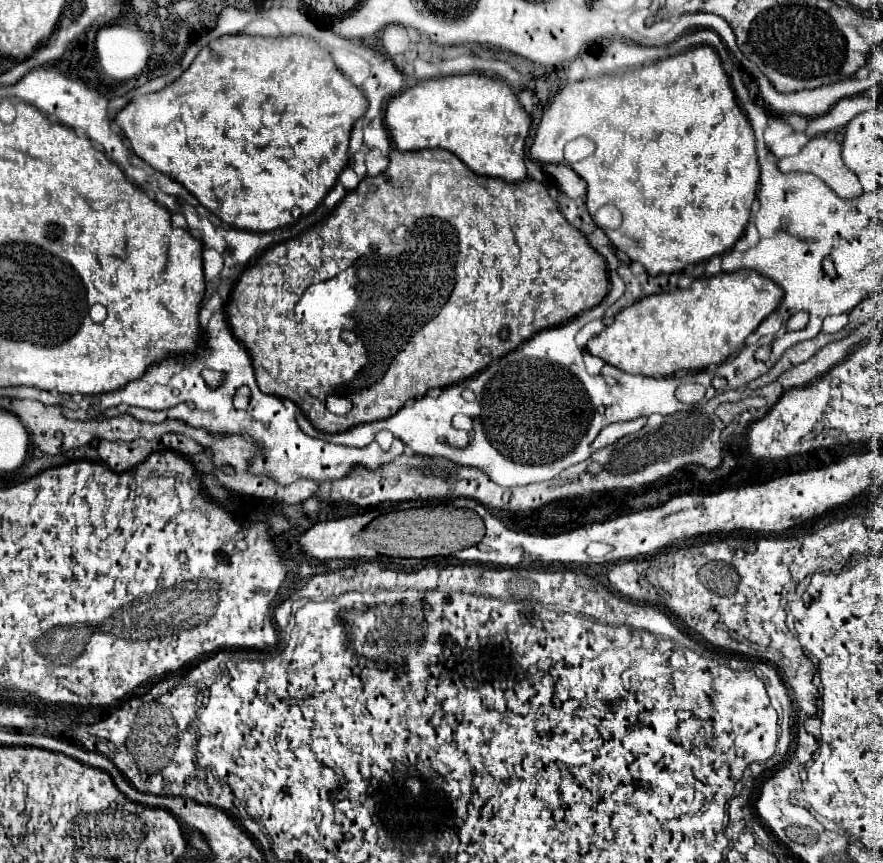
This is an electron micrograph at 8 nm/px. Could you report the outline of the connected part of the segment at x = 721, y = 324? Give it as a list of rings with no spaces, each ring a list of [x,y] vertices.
[[[748,268],[730,274],[722,272],[712,278],[696,280],[686,290],[654,294],[624,308],[610,326],[606,326],[598,336],[594,336],[588,342],[586,350],[602,358],[604,362],[620,368],[622,372],[644,374],[654,378],[672,376],[678,370],[706,370],[730,358],[744,344],[744,340],[760,326],[760,322],[778,308],[780,302],[782,302],[782,288],[778,288],[774,280]]]

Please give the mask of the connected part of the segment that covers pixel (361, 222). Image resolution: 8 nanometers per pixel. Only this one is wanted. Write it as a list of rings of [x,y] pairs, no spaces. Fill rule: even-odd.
[[[392,150],[388,158],[390,158],[388,170],[374,178],[366,176],[358,184],[356,190],[344,196],[344,200],[334,208],[328,220],[324,220],[322,224],[316,224],[312,232],[304,232],[298,238],[290,238],[282,244],[268,248],[254,266],[246,268],[236,282],[232,290],[232,302],[228,304],[228,322],[232,326],[234,336],[250,352],[258,388],[264,394],[276,394],[280,398],[290,398],[296,406],[300,406],[300,410],[308,416],[314,428],[328,432],[328,434],[350,430],[362,422],[376,422],[382,418],[390,418],[408,400],[424,396],[430,388],[452,386],[452,384],[466,380],[468,376],[482,372],[490,362],[512,352],[536,332],[566,324],[580,312],[586,312],[598,306],[602,298],[608,294],[608,276],[606,276],[604,256],[598,254],[590,246],[588,238],[580,230],[570,226],[570,222],[562,216],[558,204],[550,198],[542,182],[524,180],[518,184],[508,184],[498,178],[478,176],[448,150],[418,150],[418,152]],[[386,290],[388,290],[388,302],[380,300],[378,304],[378,294],[386,298]],[[348,328],[358,332],[358,340],[354,344],[346,344],[340,338],[340,334]],[[328,394],[338,394],[338,396],[352,400],[354,408],[350,410],[350,414],[336,416],[328,412],[324,406]]]

